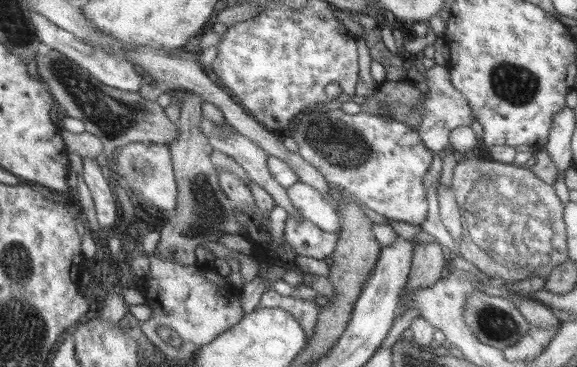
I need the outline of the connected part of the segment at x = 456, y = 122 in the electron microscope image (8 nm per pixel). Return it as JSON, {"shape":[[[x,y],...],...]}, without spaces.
{"shape":[[[434,64],[429,69],[426,68],[426,85],[430,88],[424,95],[424,100],[420,100],[420,127],[418,127],[419,135],[423,142],[427,144],[432,151],[440,151],[450,147],[451,131],[458,127],[469,126],[470,123],[476,121],[476,116],[472,112],[471,104],[468,98],[464,96],[459,88],[452,84],[452,74],[448,65],[442,66]]]}

